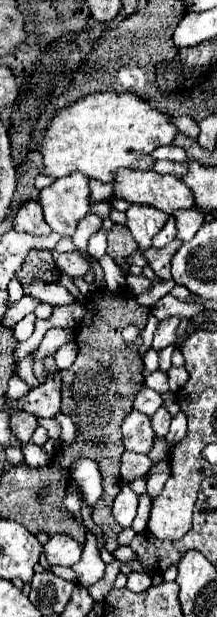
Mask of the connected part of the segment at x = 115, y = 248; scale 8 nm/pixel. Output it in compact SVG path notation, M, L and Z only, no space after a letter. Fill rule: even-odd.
M114 225L110 231L108 231L108 251L106 251L114 261L116 265L120 265L124 269L124 273L128 275L128 257L138 253L138 245L134 243L130 231L126 227L118 227Z

